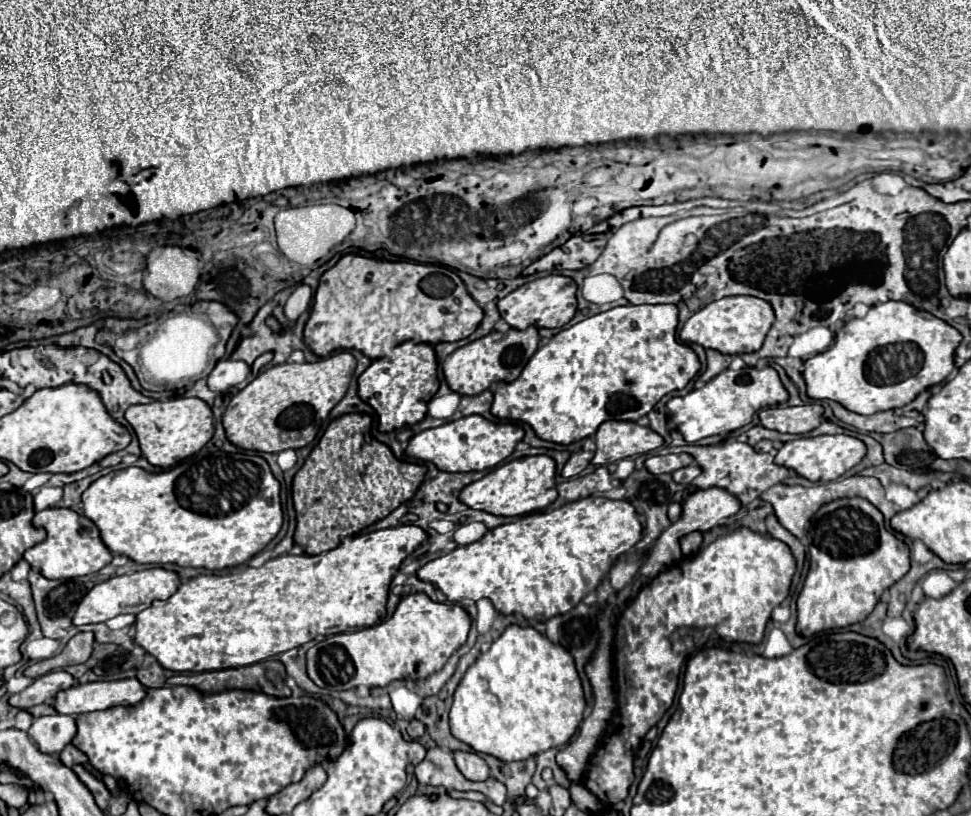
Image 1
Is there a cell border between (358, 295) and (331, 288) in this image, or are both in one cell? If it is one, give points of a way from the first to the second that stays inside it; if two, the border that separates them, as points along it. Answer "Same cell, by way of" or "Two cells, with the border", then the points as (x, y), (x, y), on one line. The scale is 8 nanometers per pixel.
Same cell, by way of (344, 290)

